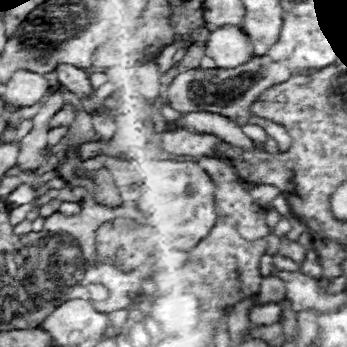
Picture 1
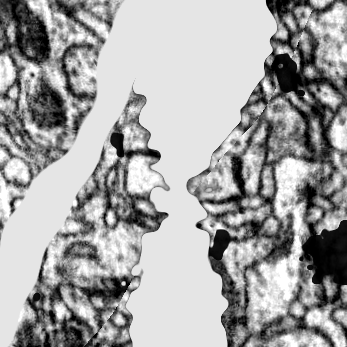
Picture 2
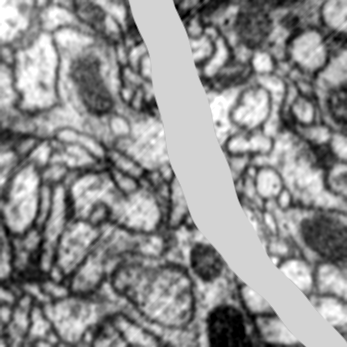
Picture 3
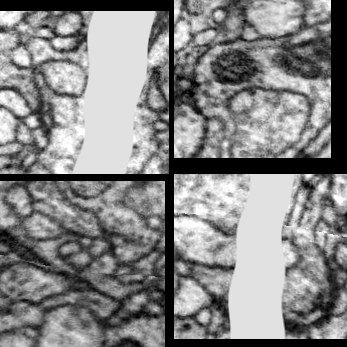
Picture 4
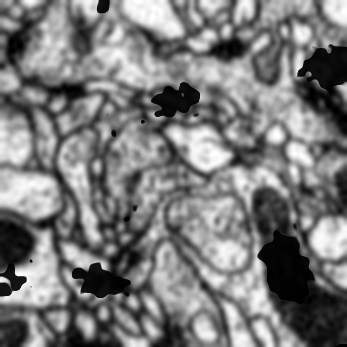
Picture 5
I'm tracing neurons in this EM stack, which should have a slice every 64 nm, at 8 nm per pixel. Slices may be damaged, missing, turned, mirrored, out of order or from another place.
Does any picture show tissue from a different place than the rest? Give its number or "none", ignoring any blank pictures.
none

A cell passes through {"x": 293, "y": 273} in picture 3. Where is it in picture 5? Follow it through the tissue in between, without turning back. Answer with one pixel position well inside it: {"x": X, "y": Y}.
{"x": 331, "y": 241}

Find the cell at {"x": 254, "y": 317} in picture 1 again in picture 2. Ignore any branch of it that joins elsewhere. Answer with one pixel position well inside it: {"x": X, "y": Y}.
{"x": 325, "y": 94}

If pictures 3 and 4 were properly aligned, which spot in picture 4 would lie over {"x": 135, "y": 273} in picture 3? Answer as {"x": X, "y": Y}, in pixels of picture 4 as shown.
{"x": 248, "y": 146}

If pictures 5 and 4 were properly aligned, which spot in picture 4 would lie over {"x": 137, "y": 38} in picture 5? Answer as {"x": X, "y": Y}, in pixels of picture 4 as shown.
{"x": 206, "y": 189}

